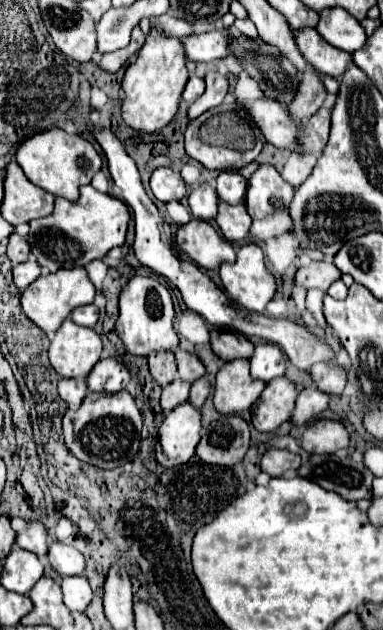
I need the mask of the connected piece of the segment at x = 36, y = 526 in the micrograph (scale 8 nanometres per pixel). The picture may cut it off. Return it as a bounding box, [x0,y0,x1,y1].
[16,521,50,559]

